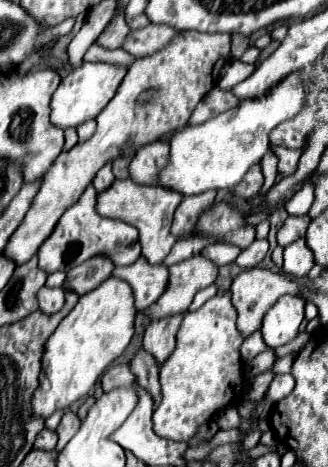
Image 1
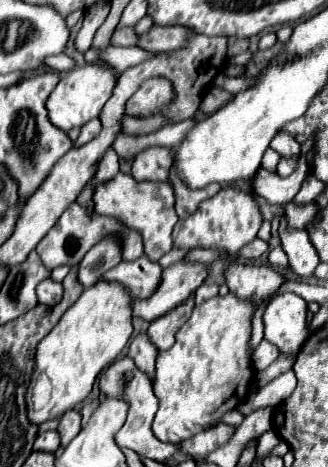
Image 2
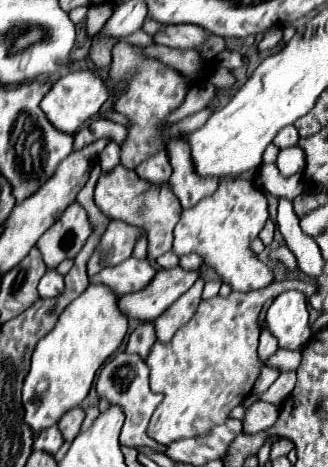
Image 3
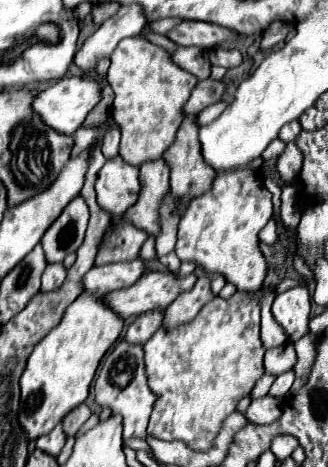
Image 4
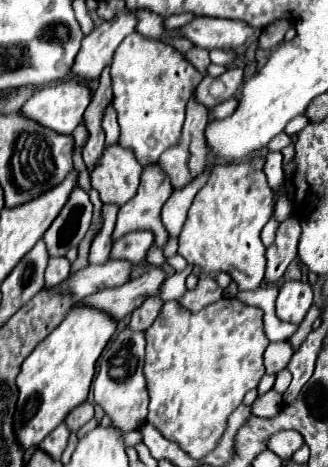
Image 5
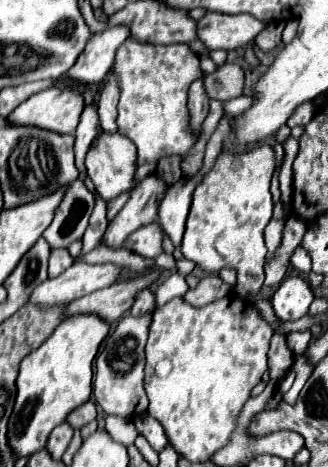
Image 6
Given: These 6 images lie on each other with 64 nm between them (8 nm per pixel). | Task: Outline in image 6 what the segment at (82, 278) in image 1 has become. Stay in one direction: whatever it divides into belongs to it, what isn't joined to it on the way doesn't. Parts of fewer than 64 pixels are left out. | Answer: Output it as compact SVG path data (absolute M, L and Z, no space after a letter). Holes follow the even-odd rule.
M148 224L148 228L138 228L124 240L122 248L132 250L134 254L138 254L142 258L152 258L152 256L156 256L156 252L162 252L160 232L162 232L162 228L156 228L156 224Z

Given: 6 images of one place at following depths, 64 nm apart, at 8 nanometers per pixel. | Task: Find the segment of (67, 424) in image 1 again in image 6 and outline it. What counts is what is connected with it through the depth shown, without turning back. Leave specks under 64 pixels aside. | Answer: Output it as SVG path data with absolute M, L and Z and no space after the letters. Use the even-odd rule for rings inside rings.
M88 400L86 404L82 404L82 406L78 406L68 418L66 418L66 422L72 426L72 428L82 428L84 424L88 424L88 422L92 422L96 418L96 406L94 406L94 402L92 400Z

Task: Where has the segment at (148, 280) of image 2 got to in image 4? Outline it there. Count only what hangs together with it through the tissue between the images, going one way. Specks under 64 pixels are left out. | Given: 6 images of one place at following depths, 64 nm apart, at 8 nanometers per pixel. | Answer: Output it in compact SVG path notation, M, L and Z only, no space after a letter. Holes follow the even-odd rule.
M140 258L120 264L90 268L90 272L84 276L84 290L90 290L94 294L106 294L120 288L130 288L144 274L146 274L146 264Z

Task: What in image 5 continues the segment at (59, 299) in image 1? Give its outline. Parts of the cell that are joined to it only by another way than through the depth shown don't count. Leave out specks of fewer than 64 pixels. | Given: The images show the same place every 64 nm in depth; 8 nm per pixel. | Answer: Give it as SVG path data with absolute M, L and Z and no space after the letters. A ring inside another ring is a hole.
M50 258L44 280L46 280L46 288L54 288L60 282L64 282L64 278L70 274L70 262L66 258Z

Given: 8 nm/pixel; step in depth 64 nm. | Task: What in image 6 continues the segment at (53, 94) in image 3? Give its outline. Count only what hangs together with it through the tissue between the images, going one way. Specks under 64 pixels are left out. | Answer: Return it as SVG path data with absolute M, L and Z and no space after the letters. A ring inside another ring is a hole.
M52 86L22 102L8 120L12 124L38 126L58 134L74 134L84 106L84 96L78 90Z

